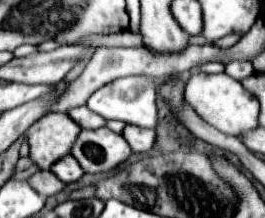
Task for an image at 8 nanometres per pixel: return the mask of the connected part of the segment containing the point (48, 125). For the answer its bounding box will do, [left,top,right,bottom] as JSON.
[27,113,81,169]

